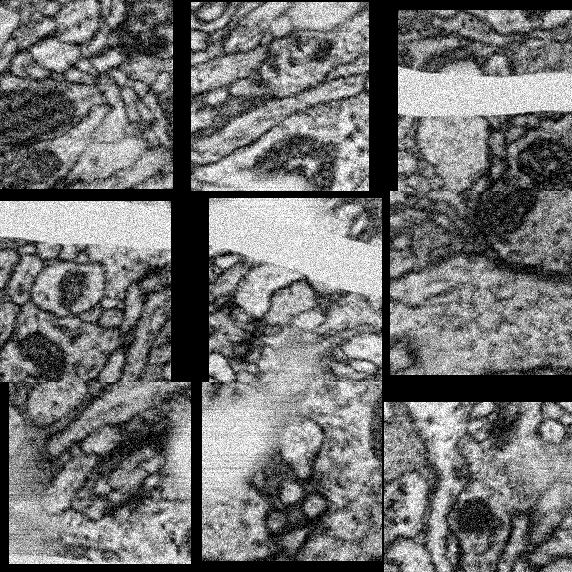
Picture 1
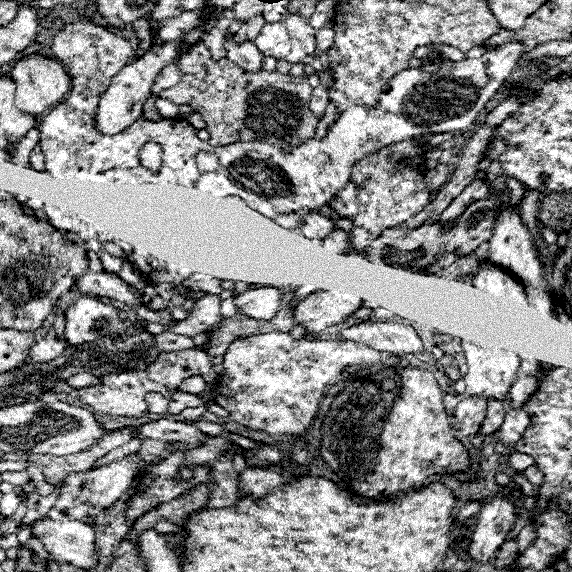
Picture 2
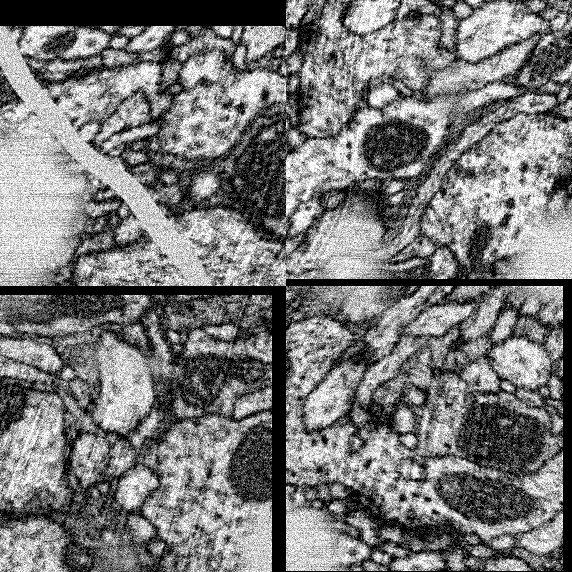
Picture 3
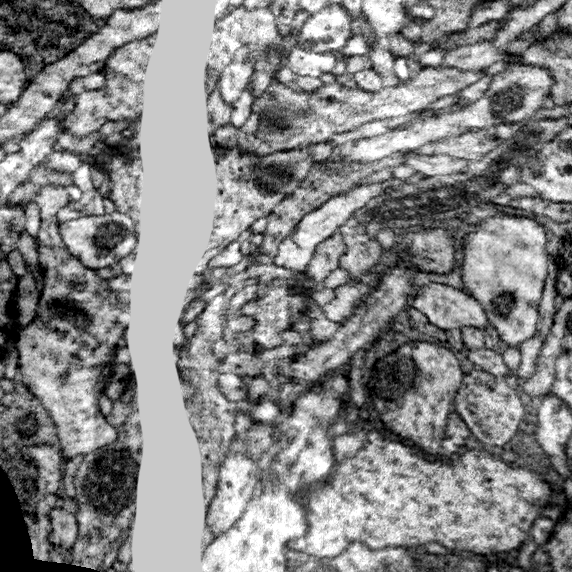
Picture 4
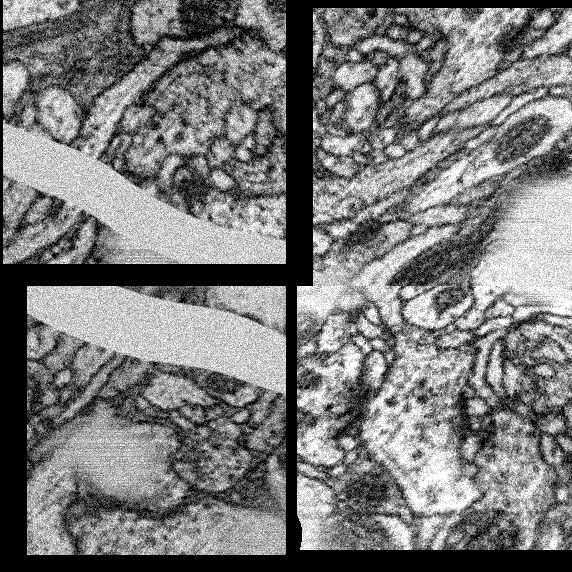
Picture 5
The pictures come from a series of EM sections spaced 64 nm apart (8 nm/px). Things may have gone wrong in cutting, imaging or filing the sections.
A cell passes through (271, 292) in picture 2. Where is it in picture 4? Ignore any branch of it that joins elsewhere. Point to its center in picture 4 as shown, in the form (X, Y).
(297, 250)

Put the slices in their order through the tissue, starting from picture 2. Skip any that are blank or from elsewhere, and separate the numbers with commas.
2, 3, 1, 4, 5

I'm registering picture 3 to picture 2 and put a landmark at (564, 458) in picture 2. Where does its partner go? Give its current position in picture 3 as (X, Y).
(187, 529)

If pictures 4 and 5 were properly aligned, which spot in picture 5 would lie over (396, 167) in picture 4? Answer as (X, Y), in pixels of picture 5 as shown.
(421, 228)

